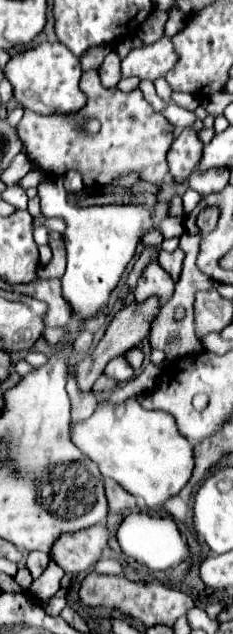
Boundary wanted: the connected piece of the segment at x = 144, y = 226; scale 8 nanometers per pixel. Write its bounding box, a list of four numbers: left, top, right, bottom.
[37,176,185,324]

